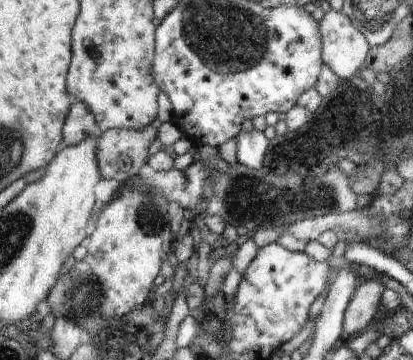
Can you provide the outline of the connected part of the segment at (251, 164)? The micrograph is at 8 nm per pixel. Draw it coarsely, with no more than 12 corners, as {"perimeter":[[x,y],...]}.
{"perimeter":[[253,128],[236,140],[238,163],[261,169],[269,140]]}

